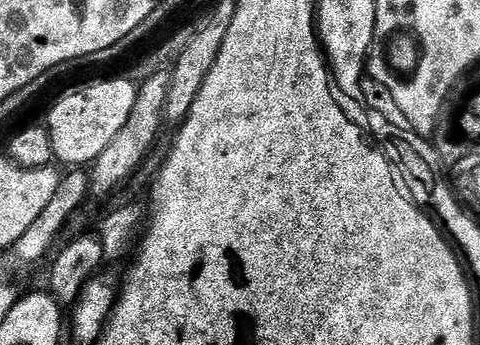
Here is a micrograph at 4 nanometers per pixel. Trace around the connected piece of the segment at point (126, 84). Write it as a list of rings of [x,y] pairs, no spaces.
[[[127,77],[121,79],[102,79],[99,83],[90,83],[79,91],[70,91],[62,95],[50,107],[44,119],[44,126],[52,137],[52,149],[55,160],[70,169],[82,169],[92,165],[108,149],[112,137],[120,133],[129,119],[132,107],[136,105],[138,87]]]

